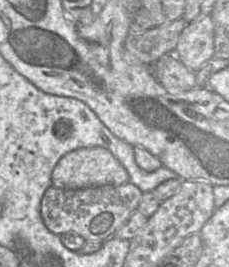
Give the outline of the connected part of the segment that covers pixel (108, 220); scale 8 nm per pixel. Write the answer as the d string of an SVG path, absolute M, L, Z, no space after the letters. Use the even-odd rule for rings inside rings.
M131 182L77 190L50 186L46 189L40 213L47 229L56 234L76 233L85 241L104 241L138 208L143 192Z

